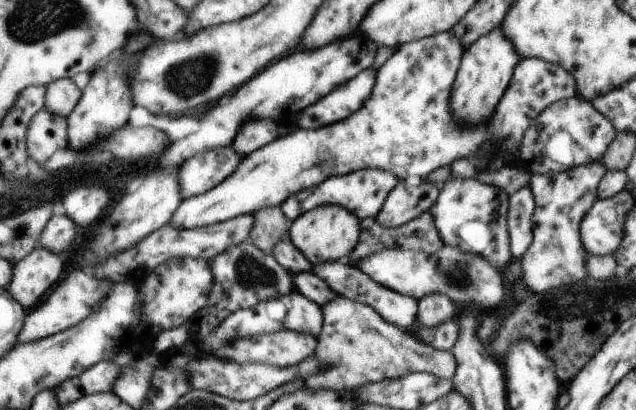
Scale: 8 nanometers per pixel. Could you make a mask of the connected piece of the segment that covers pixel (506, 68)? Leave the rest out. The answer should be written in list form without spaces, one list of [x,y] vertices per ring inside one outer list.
[[[498,27],[481,36],[476,42],[469,44],[463,51],[454,71],[453,83],[448,97],[449,114],[454,123],[482,124],[488,122],[491,114],[498,106],[503,93],[514,76],[514,68],[519,56],[512,48],[511,42],[504,38],[503,31]]]

